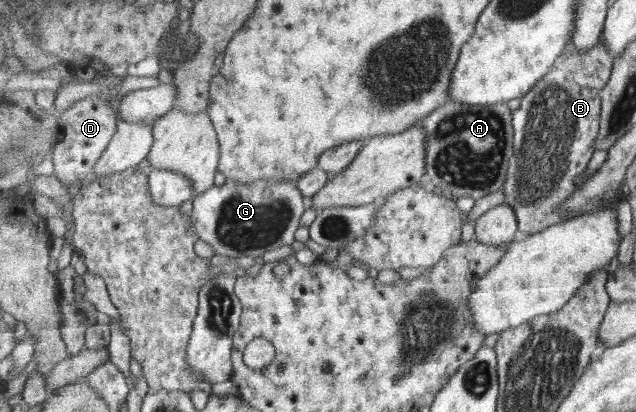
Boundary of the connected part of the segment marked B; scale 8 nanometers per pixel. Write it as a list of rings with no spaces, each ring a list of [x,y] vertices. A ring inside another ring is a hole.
[[[603,38],[587,52],[573,51],[571,55],[561,56],[551,72],[521,98],[520,107],[513,111],[516,153],[502,190],[505,195],[503,203],[513,208],[520,222],[520,236],[538,234],[615,202],[617,192],[609,190],[608,194],[588,202],[586,206],[559,210],[591,178],[589,164],[597,150],[595,142],[601,126],[601,91],[611,79],[614,59]],[[579,176],[585,180],[577,182]]]

